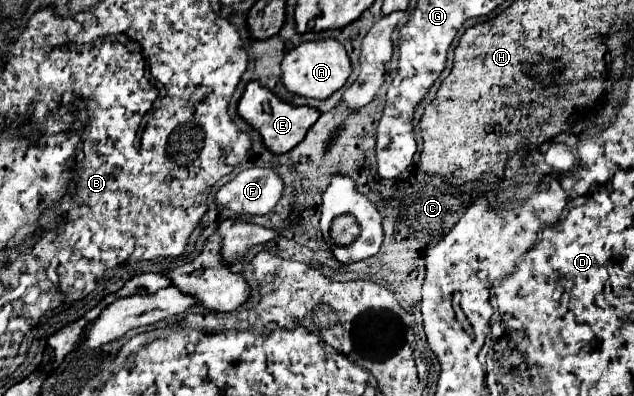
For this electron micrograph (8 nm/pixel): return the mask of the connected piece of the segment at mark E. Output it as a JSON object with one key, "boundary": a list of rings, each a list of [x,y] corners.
{"boundary":[[[250,81],[246,85],[246,91],[240,99],[240,105],[238,105],[238,113],[256,129],[260,131],[260,135],[264,137],[264,143],[266,147],[272,151],[272,153],[286,153],[290,151],[292,147],[296,147],[306,131],[316,123],[316,119],[320,117],[320,111],[314,109],[314,107],[308,107],[308,105],[302,105],[302,107],[294,107],[286,101],[282,101],[280,97],[276,97],[268,87],[262,87],[258,81]]]}

